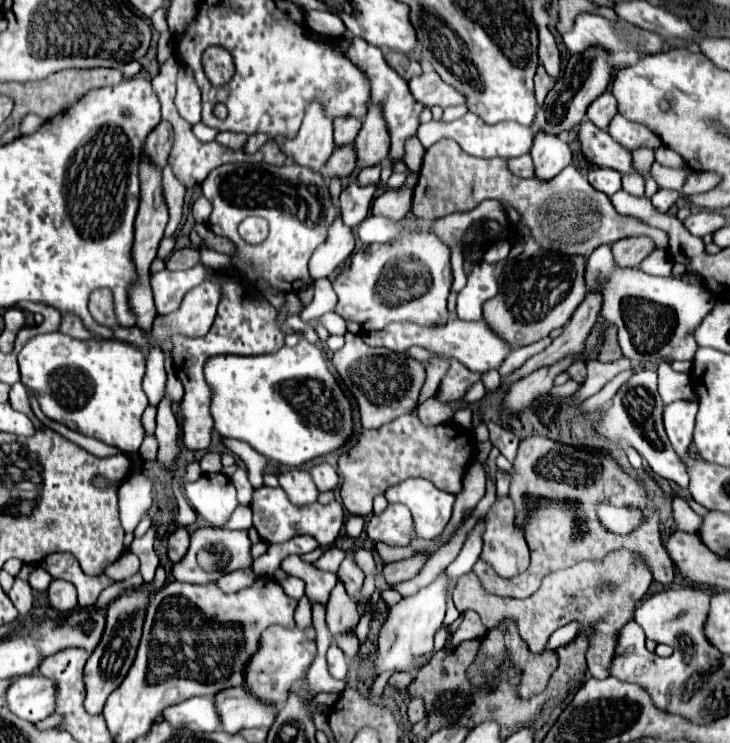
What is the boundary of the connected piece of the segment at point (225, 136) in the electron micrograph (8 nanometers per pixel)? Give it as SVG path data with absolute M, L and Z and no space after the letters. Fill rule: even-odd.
M233 131L219 133L215 139L217 139L221 145L229 147L229 149L243 149L243 145L247 143L247 135L245 135L245 133L233 133Z

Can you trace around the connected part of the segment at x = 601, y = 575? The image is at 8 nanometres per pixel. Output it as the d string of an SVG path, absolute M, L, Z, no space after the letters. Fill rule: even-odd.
M617 549L609 553L601 561L581 561L571 569L551 573L543 579L541 587L529 599L513 599L485 593L479 577L475 573L465 573L459 577L457 589L453 591L453 603L459 611L473 609L481 615L481 621L487 629L493 629L501 619L513 617L517 619L517 627L521 637L527 641L533 653L541 653L551 637L551 633L569 621L581 621L585 625L597 623L587 651L589 673L595 679L609 677L609 667L615 657L617 633L635 619L635 607L647 593L653 581L651 569L645 559L629 549Z

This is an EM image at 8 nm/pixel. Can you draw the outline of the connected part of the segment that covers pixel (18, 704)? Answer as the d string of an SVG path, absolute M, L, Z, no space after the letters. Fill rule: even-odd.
M27 675L15 679L5 697L13 715L37 723L49 717L55 709L55 683L39 675Z

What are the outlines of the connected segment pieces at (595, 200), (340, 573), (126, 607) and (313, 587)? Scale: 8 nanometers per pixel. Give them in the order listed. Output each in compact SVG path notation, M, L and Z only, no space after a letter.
M441 139L427 149L419 183L413 191L413 215L425 227L429 227L437 217L455 211L471 211L485 199L499 199L517 207L521 211L523 223L531 229L539 247L545 249L555 249L569 255L591 255L603 243L613 245L619 239L635 235L649 235L659 249L669 249L669 235L663 229L617 213L609 197L591 187L573 165L565 167L549 181L521 179L509 173L505 159L473 157L451 139Z
M357 547L345 549L345 559L341 561L341 565L337 569L337 577L345 585L345 591L351 597L355 597L361 591L361 585L363 585L363 579L365 579L361 567L355 563L355 557L353 557L355 551L357 551Z
M159 565L157 577L153 583L147 583L141 587L141 591L133 591L127 595L121 595L115 603L109 605L107 609L107 625L105 625L105 635L93 655L89 657L85 671L83 671L83 681L85 681L85 691L87 697L83 701L83 707L89 715L99 715L103 711L103 705L107 697L123 683L129 667L133 665L135 651L141 639L141 629L143 629L143 617L145 617L145 607L149 603L149 593L163 587L165 583L165 569Z
M289 555L281 565L283 565L283 571L285 571L285 565L289 567L287 575L293 575L293 577L299 577L305 581L305 585L307 585L305 595L309 599L319 601L319 603L329 601L329 593L335 587L335 573L321 571L315 565L301 561L299 555Z

